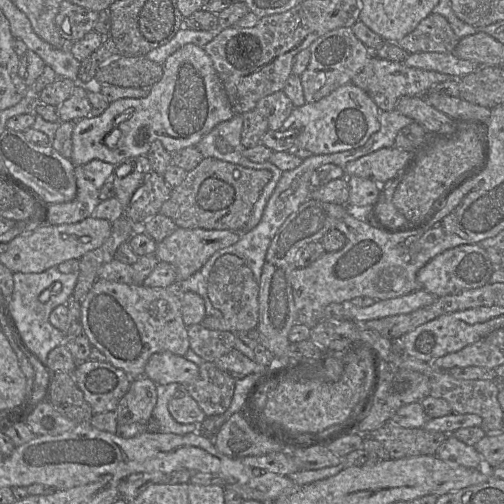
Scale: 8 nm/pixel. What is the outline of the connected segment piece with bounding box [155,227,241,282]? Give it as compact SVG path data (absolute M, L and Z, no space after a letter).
M177 228L157 243L155 255L161 262L172 264L181 282L200 270L218 250L235 244L241 232L216 229Z

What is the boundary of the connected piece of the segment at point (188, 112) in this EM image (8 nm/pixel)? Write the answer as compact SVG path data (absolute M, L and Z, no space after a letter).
M185 44L163 63L163 75L144 98L124 98L109 104L99 116L75 122L71 162L75 166L92 160L118 165L128 158L146 156L151 144L160 141L173 153L197 143L218 124L235 115L213 62L204 48Z

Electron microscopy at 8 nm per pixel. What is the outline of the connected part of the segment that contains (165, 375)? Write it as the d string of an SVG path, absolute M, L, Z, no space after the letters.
M161 351L149 358L143 376L147 376L156 384L165 385L177 382L188 385L198 378L199 366L184 356L170 351Z

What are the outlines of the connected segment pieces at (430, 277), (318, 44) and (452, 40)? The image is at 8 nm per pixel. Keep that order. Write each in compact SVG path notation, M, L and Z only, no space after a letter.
M464 244L432 258L417 272L417 280L420 288L436 297L442 297L486 285L493 271L488 255L482 247L478 244Z
M342 27L316 39L309 47L311 58L300 75L304 99L307 103L319 101L335 89L352 83L352 79L363 69L372 52L354 34L351 27Z
M431 13L397 44L409 54L416 52L453 53L459 38L449 22L440 14Z

